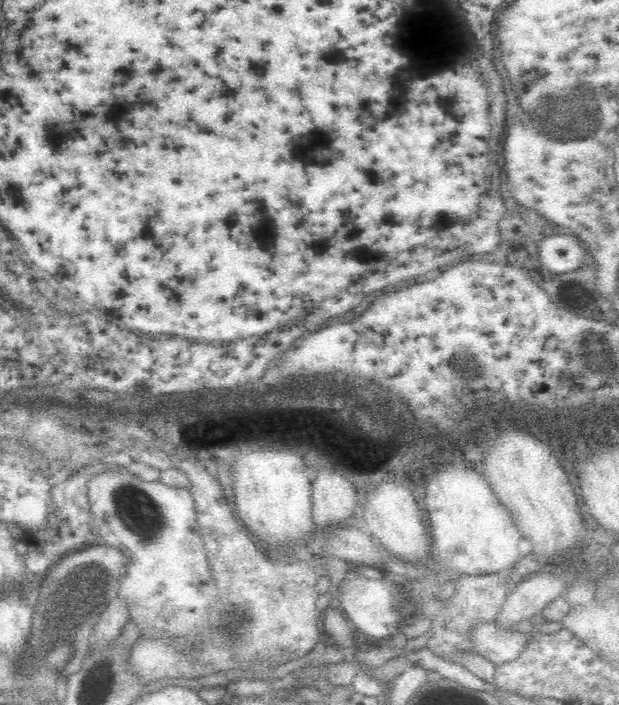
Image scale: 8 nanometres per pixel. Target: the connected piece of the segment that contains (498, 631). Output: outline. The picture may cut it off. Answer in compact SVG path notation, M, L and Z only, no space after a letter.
M480 622L473 628L471 639L474 653L486 656L496 666L516 660L528 644L526 634L504 630L494 622Z

